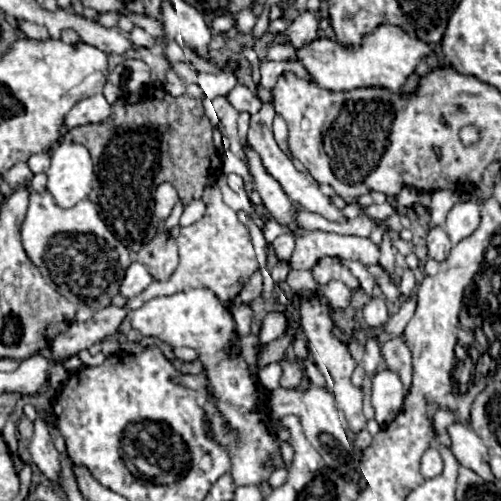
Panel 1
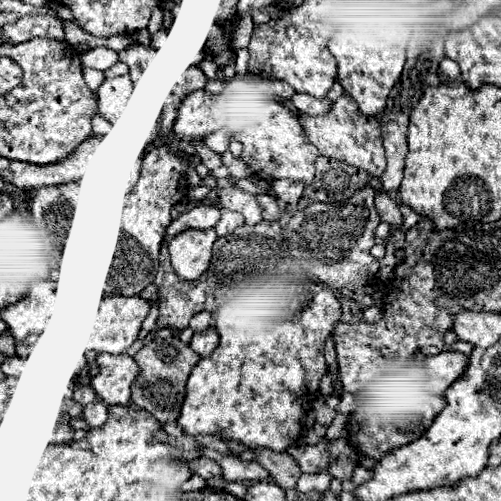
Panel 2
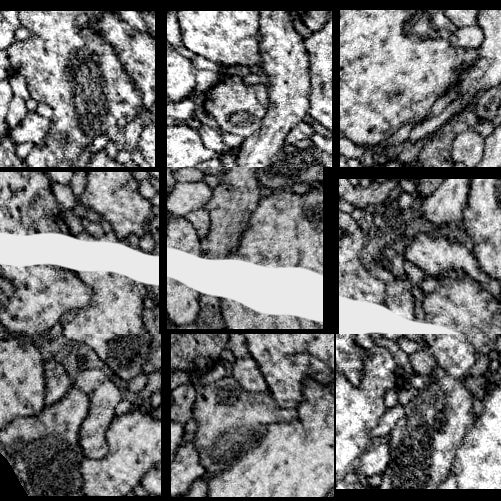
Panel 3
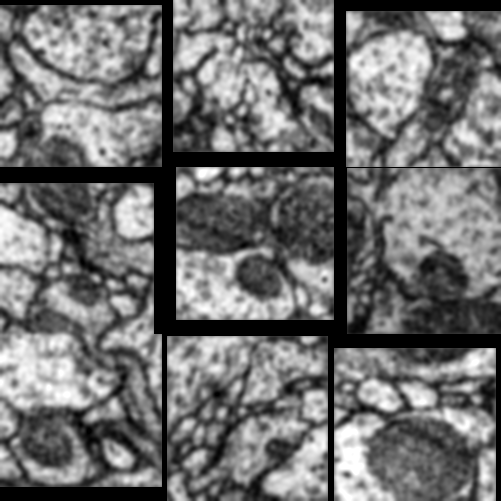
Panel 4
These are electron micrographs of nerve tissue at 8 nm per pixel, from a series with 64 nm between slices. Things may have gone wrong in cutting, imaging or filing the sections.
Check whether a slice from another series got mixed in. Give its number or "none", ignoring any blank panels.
1

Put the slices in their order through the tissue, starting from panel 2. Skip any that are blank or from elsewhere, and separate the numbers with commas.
2, 4, 3

